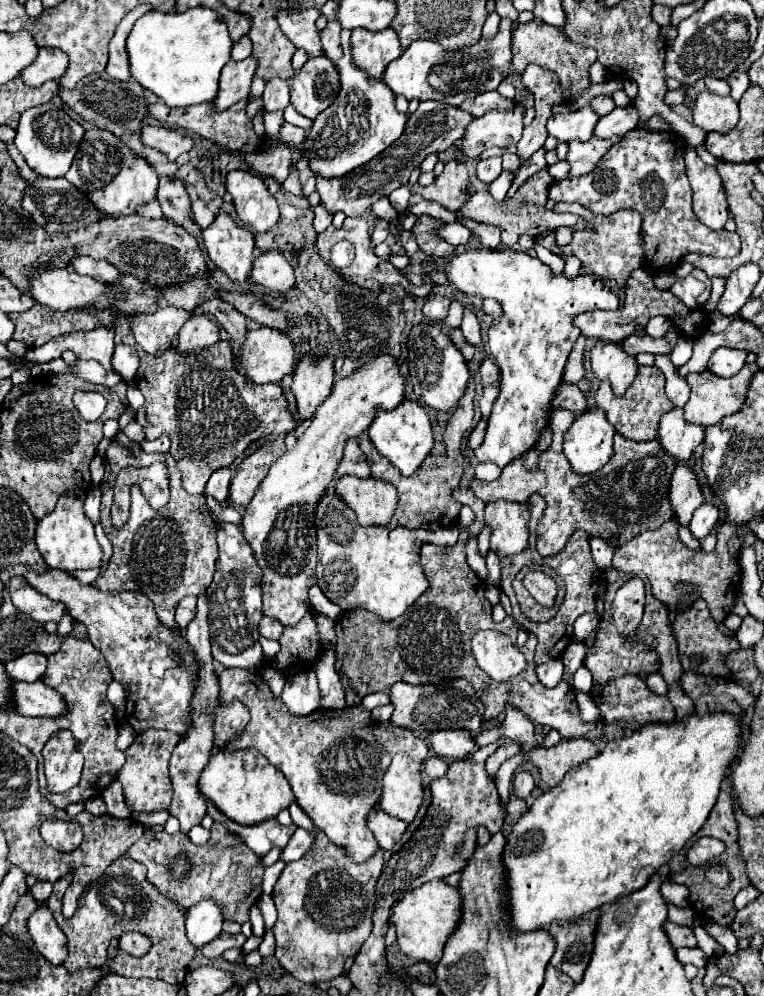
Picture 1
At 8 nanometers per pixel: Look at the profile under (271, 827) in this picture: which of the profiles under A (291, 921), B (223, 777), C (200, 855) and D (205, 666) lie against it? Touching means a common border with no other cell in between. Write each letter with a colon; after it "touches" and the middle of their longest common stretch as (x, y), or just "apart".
A: apart
B: touches (234, 820)
C: touches (238, 837)
D: touches (206, 807)

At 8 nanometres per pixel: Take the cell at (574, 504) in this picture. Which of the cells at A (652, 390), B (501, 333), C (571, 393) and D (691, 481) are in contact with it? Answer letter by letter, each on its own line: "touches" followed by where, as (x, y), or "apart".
A: touches (634, 440)
B: touches (511, 460)
C: touches (565, 409)
D: touches (667, 492)

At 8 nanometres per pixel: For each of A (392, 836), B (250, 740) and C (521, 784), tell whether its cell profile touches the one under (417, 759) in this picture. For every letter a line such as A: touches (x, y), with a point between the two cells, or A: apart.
A: touches (392, 816)
B: touches (388, 767)
C: apart

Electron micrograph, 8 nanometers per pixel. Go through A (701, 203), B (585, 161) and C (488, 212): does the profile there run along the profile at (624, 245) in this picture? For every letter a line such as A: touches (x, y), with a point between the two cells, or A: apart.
A: apart
B: apart
C: touches (578, 215)

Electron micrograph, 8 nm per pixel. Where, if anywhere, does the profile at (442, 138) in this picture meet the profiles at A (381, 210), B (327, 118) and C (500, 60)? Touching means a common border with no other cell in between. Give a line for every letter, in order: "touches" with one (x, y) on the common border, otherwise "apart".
A: touches (378, 200)
B: touches (369, 160)
C: touches (440, 102)

